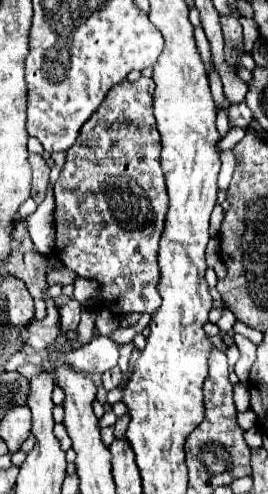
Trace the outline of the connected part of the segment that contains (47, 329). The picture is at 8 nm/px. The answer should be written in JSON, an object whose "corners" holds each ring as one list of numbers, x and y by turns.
{"corners":[[55,284,48,288,47,298,45,303,47,305,47,316,43,320,31,320,19,334,21,342,31,346,37,352,45,352,51,342,55,340,57,334,57,322,59,322,59,312,55,308,54,299,62,294,62,285]]}

